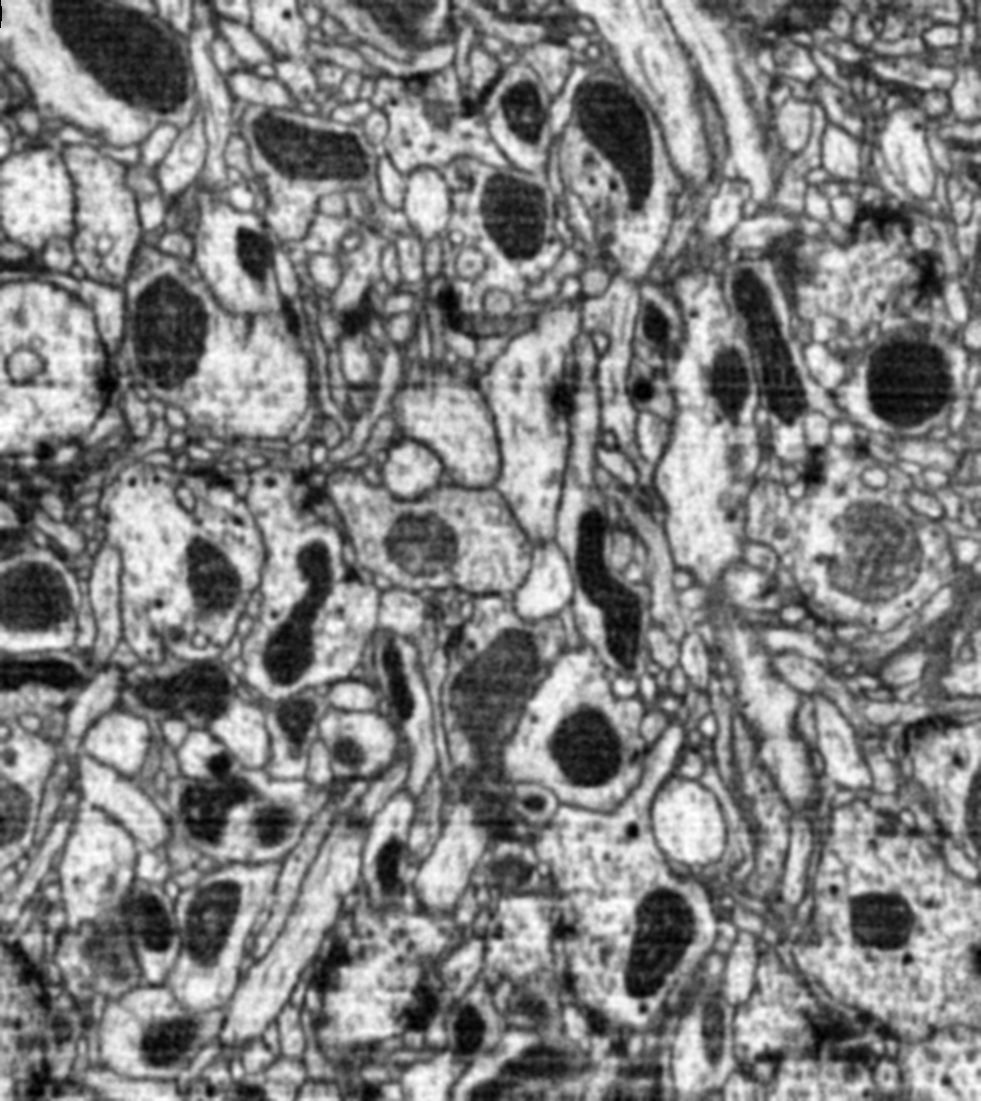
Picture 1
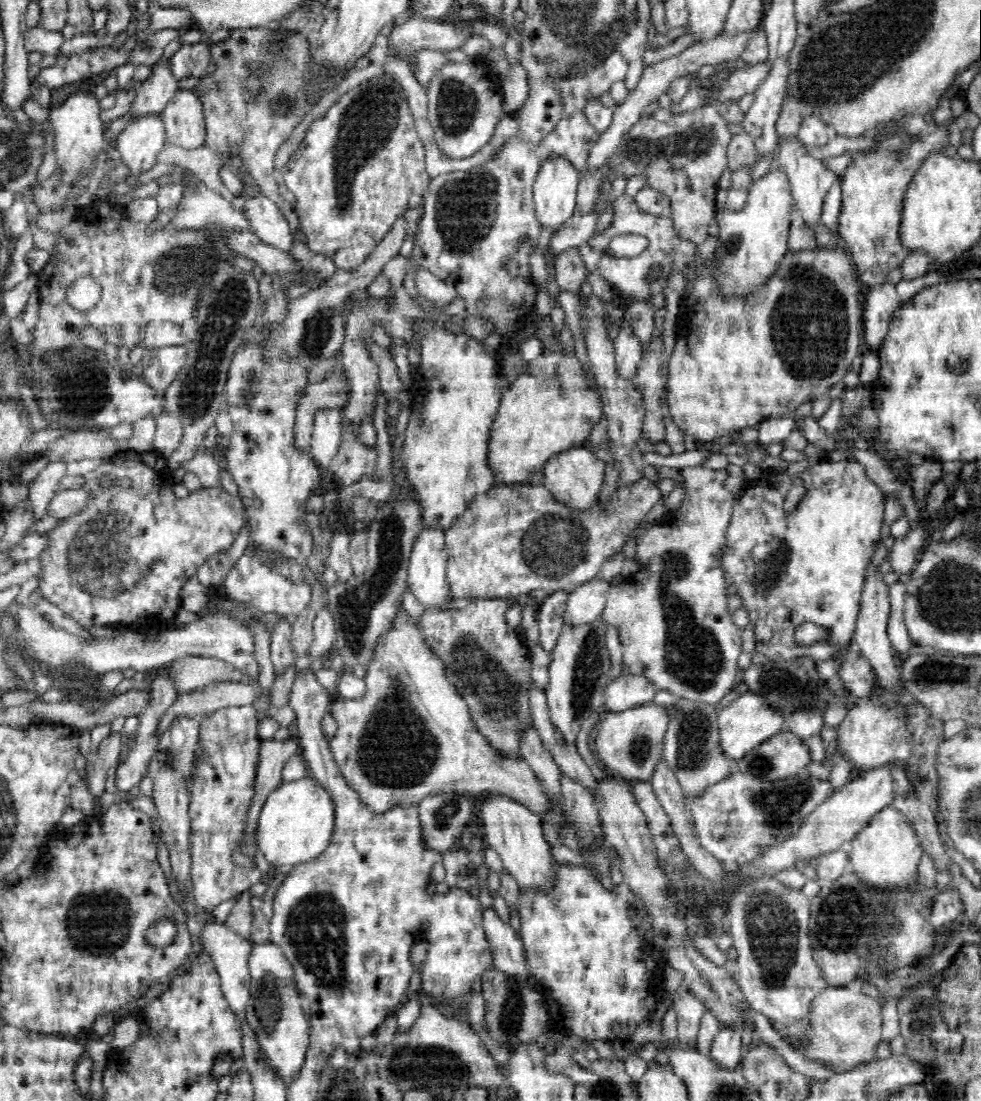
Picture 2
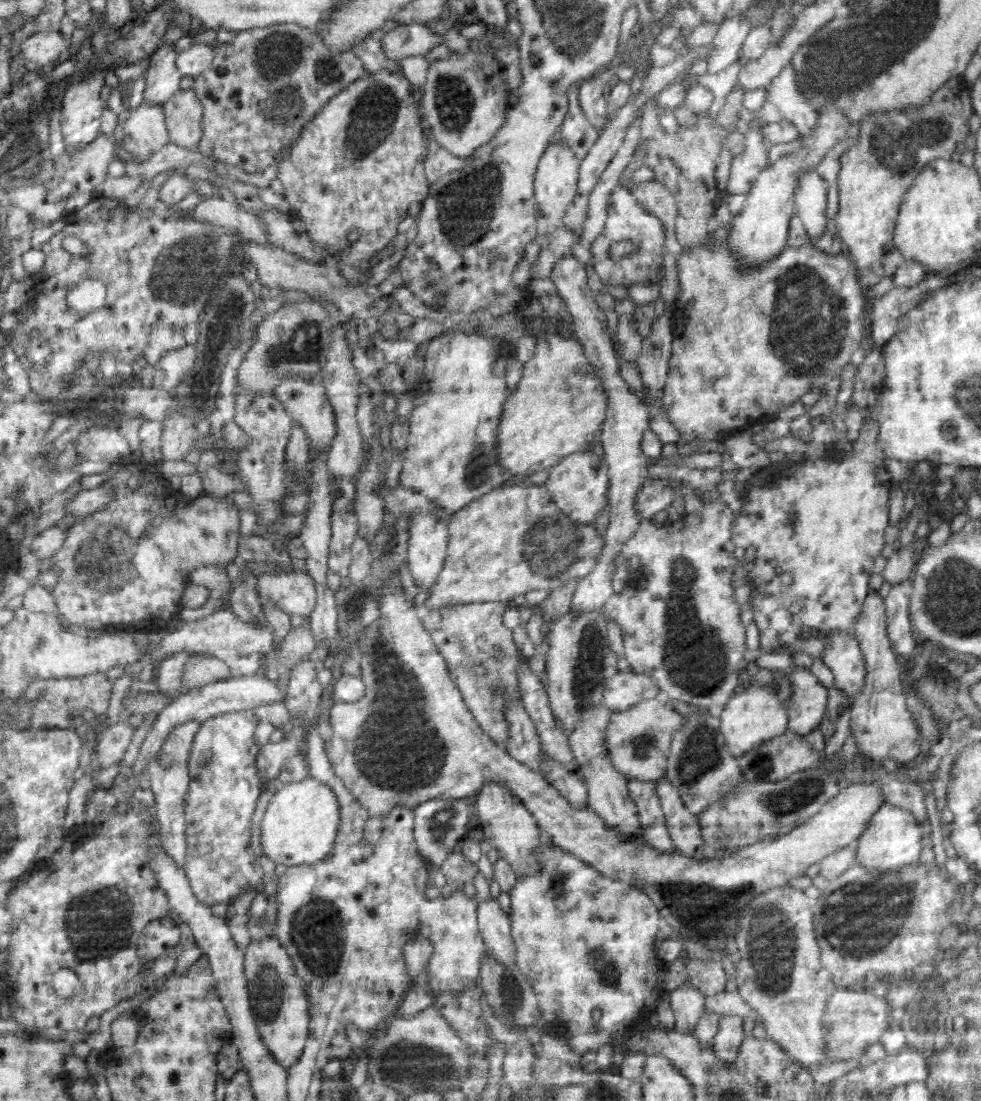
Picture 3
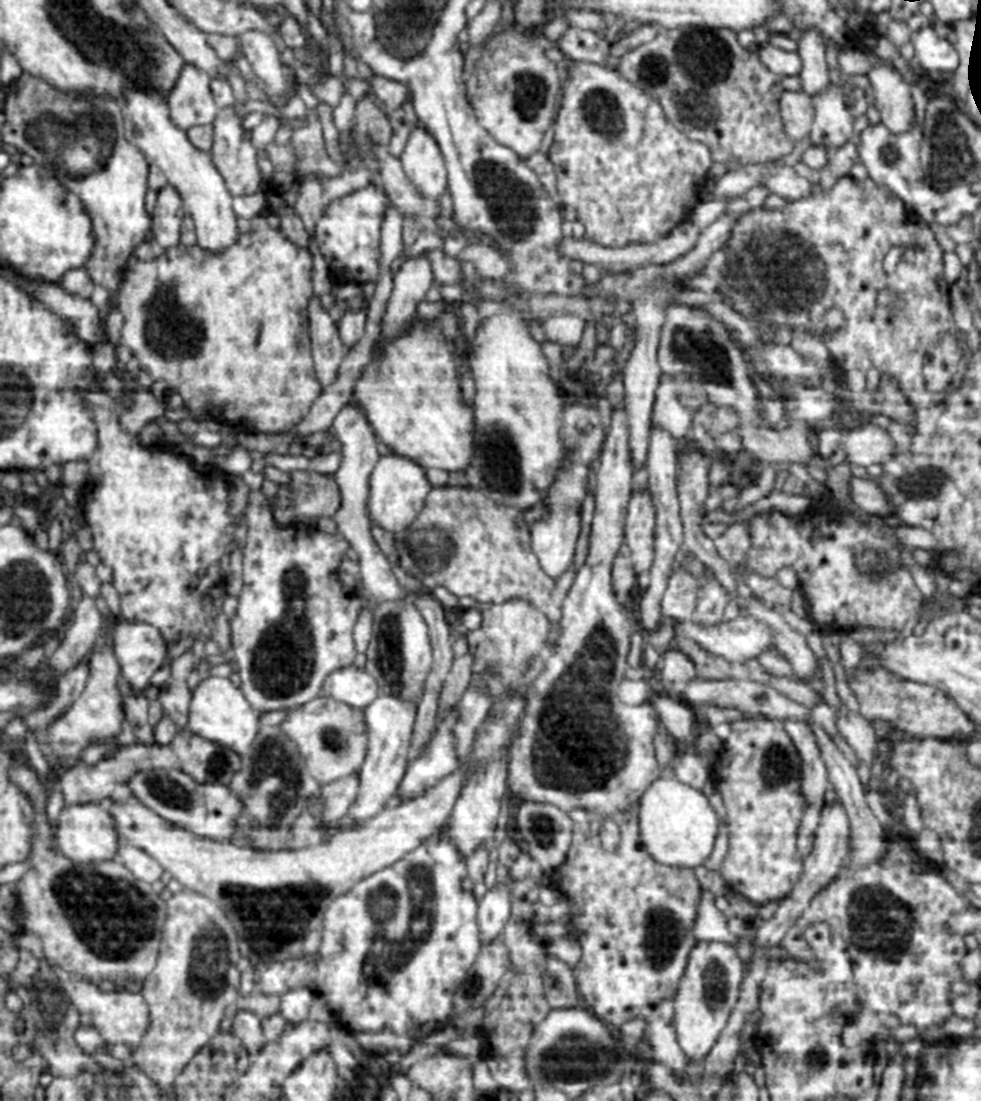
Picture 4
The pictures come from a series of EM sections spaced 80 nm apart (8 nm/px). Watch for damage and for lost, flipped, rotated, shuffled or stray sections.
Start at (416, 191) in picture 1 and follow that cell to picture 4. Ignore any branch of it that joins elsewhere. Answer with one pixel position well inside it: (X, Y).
(420, 159)

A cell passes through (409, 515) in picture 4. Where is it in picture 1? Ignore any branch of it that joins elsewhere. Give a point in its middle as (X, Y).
(412, 469)

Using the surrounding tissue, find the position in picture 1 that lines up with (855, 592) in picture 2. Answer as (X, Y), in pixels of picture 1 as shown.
(125, 592)

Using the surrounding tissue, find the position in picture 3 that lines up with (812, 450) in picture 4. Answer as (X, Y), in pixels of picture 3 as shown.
(168, 450)

